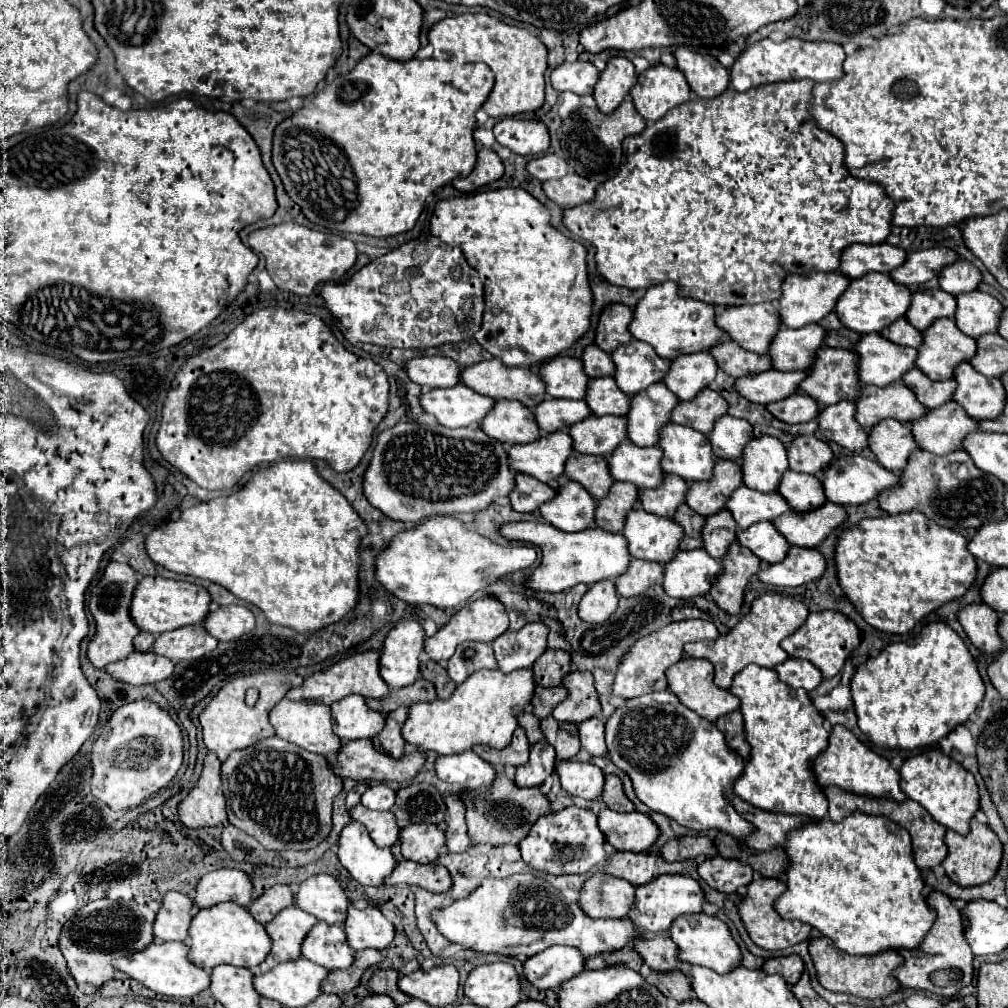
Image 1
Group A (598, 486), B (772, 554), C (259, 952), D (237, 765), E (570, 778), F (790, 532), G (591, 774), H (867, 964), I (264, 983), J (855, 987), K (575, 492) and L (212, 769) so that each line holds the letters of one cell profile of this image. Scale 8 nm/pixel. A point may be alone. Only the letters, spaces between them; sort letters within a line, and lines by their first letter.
A
B
C
D
E G
F
H J
I
K
L

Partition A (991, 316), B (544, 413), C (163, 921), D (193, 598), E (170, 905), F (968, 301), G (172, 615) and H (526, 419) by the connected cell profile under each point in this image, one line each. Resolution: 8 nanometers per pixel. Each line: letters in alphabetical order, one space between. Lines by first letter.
A F
B
C E
D G
H

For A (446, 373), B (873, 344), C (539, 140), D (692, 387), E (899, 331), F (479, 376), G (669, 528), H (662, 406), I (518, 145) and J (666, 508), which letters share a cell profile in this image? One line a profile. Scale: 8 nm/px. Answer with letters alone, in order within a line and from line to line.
A
B
C I
D
E
F
G
H
J

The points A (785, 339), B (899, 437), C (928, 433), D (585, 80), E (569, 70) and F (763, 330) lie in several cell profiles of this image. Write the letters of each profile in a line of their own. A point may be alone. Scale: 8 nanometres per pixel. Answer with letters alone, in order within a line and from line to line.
A
B
C
D E
F

